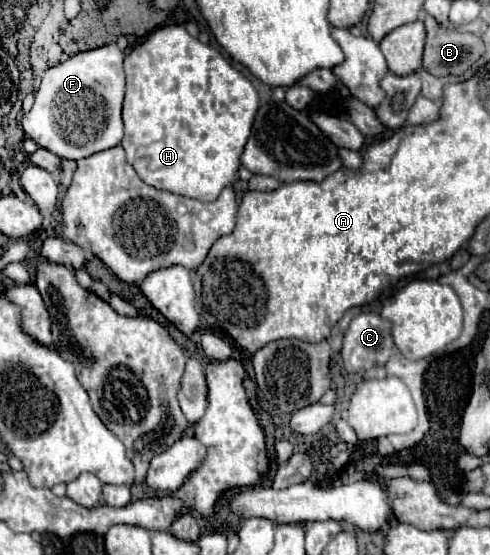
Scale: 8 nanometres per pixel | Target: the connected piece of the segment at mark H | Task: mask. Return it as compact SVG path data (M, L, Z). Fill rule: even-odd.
M164 26L154 30L124 60L126 98L124 98L124 138L126 160L148 186L200 202L214 202L230 186L240 168L240 156L250 138L258 112L258 94L250 80L230 66L212 46L190 36L184 26Z

